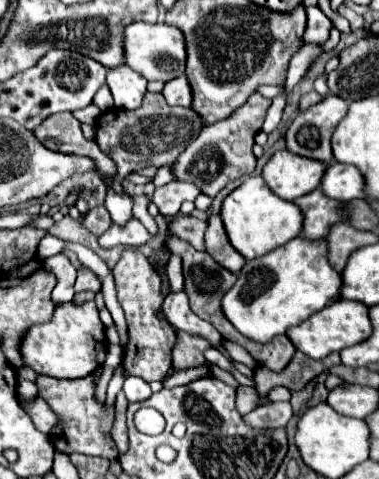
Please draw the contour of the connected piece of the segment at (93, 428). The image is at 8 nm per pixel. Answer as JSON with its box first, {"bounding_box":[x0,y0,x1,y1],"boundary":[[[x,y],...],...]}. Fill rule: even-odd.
{"bounding_box":[35,376,117,460],"boundary":[[[37,376],[35,386],[39,390],[39,396],[51,406],[55,414],[59,414],[59,436],[65,442],[53,442],[55,450],[63,454],[87,454],[87,456],[101,456],[115,460],[117,458],[117,446],[109,436],[111,424],[113,424],[113,410],[105,410],[103,404],[99,404],[93,398],[95,382],[93,376],[79,378],[79,380],[57,380],[51,376]]]}

